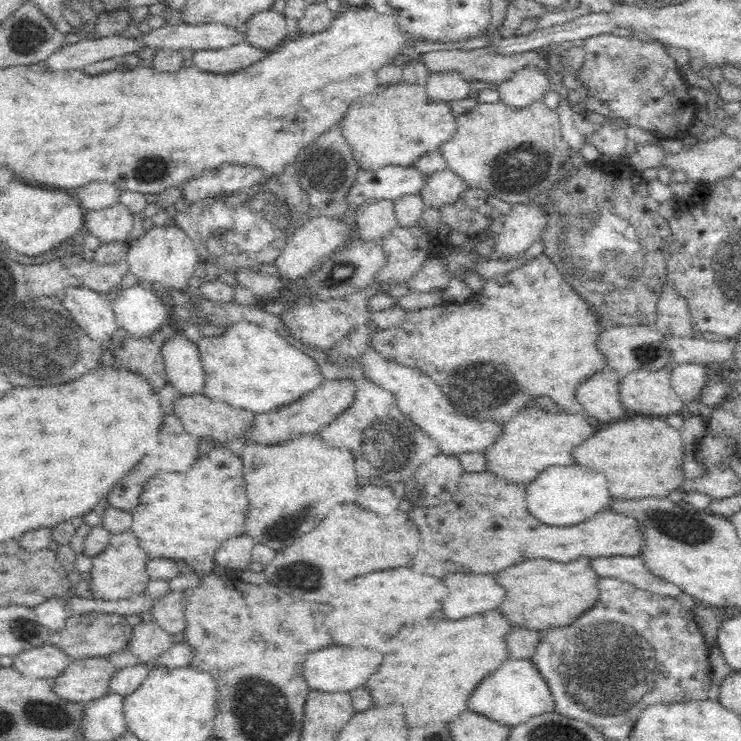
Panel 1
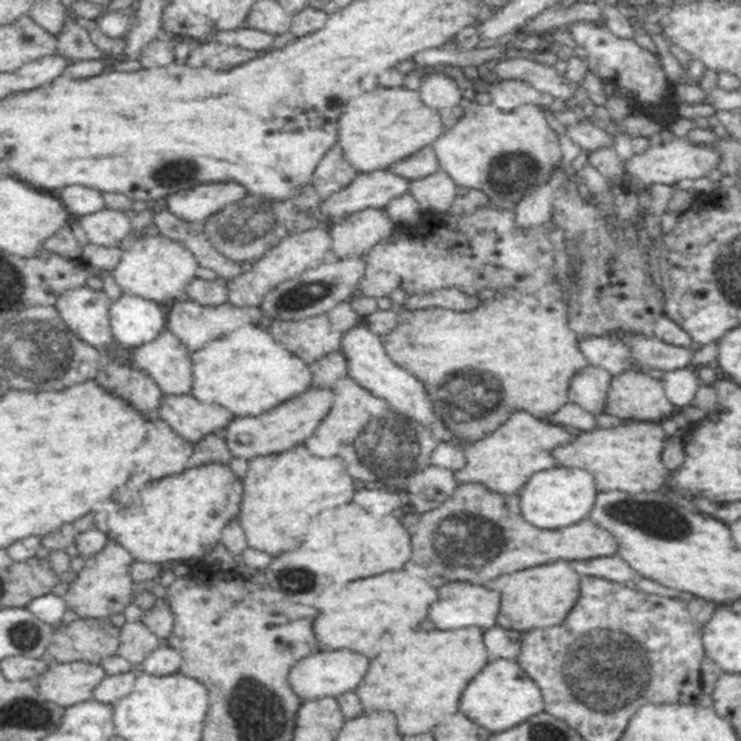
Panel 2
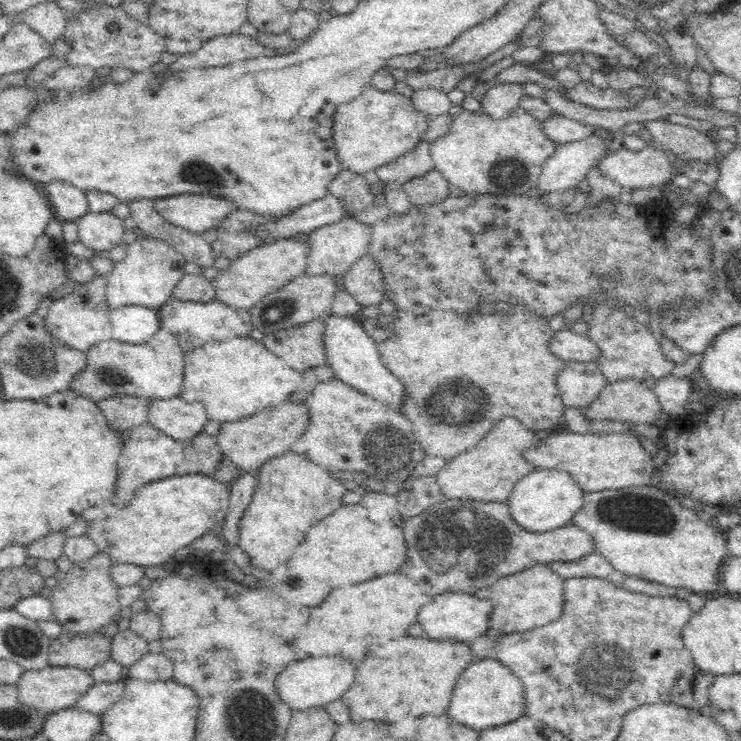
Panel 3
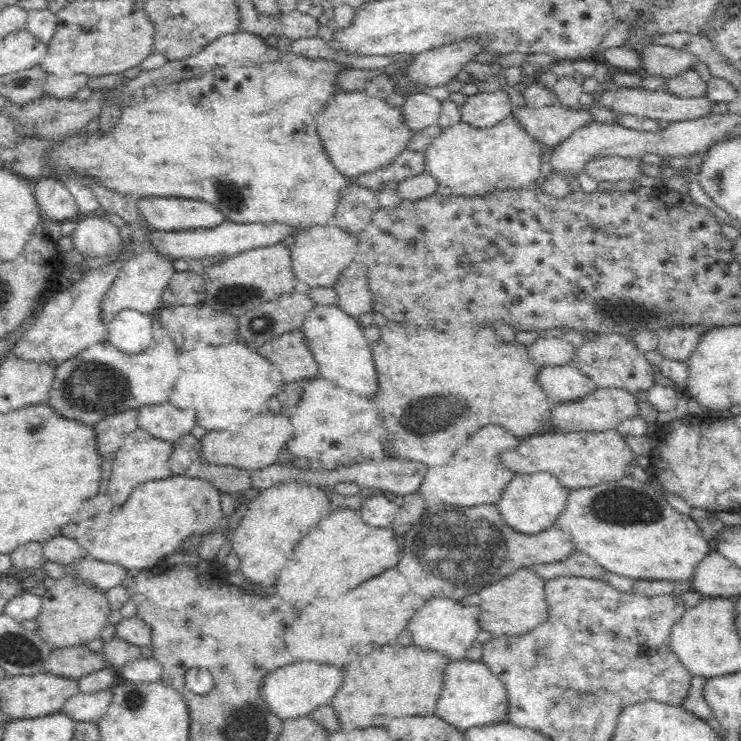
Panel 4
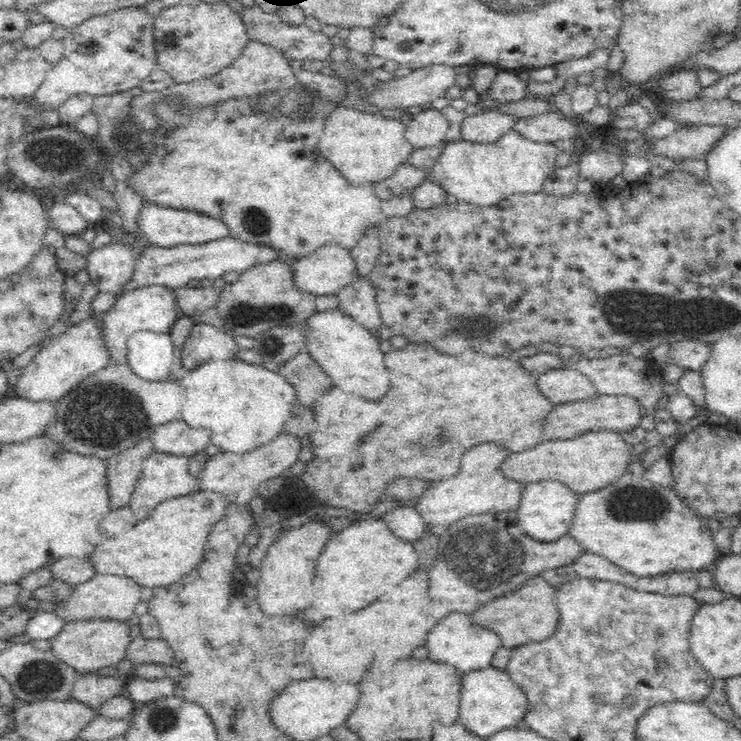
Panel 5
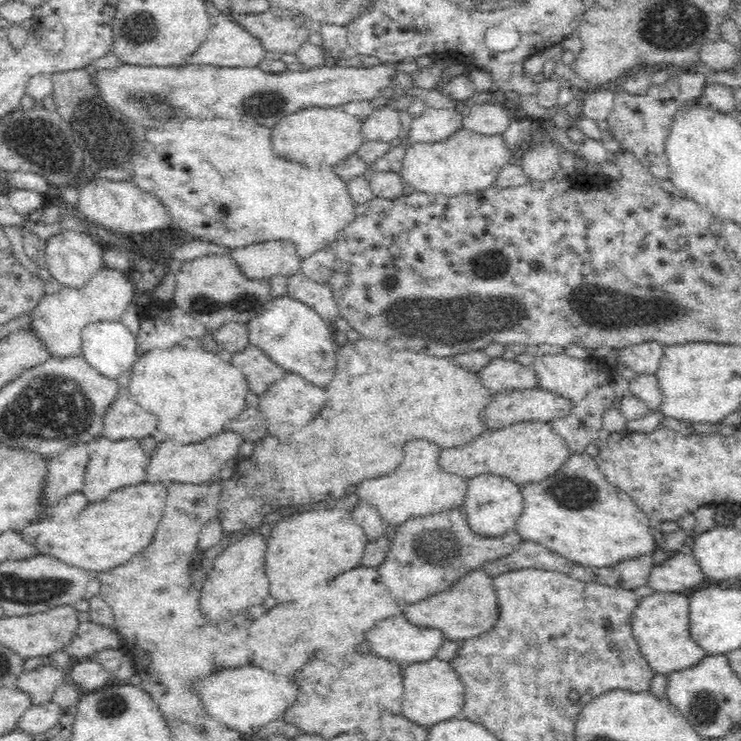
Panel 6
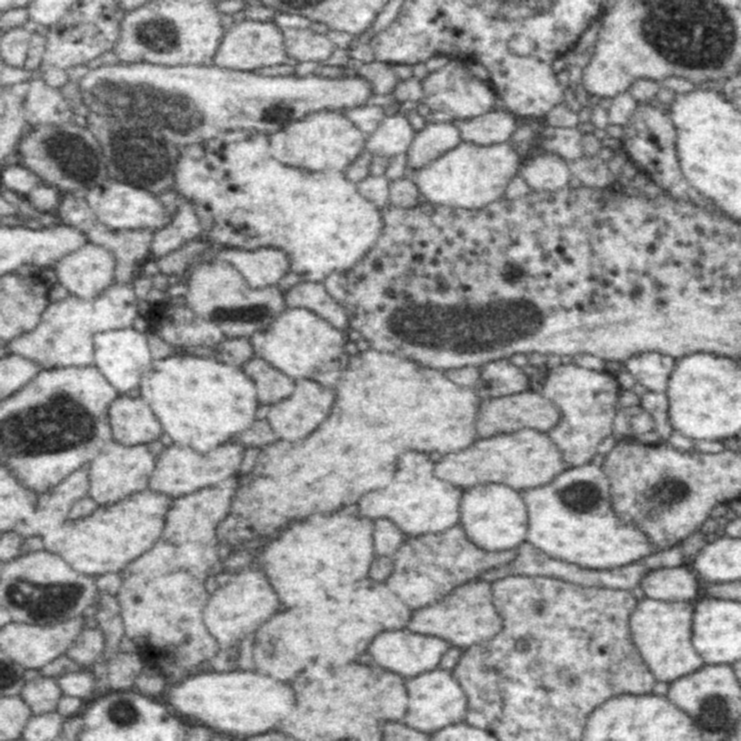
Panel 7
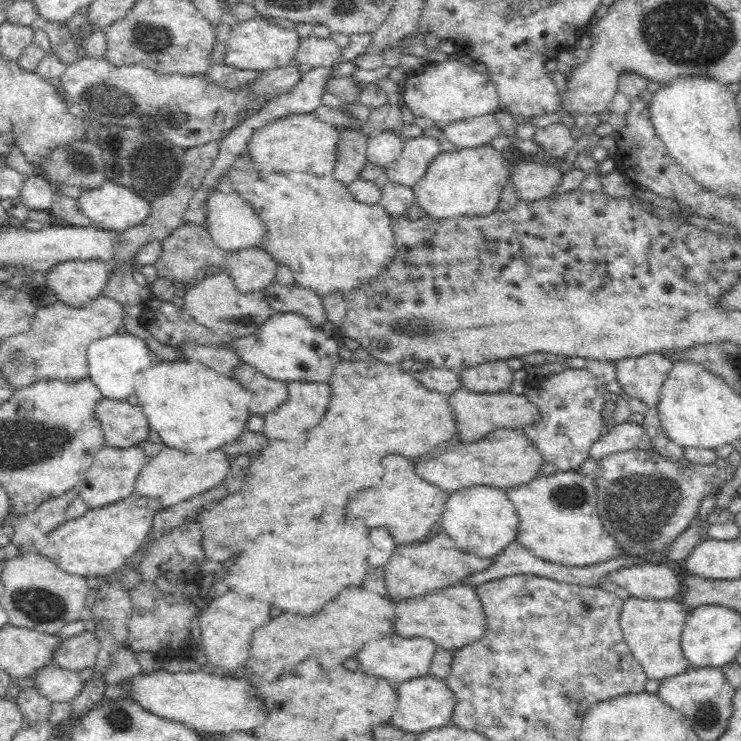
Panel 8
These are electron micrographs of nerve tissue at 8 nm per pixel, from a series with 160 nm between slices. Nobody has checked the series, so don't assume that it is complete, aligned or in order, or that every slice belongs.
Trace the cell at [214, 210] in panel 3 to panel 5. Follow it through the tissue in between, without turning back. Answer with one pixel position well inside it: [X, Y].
[166, 228]

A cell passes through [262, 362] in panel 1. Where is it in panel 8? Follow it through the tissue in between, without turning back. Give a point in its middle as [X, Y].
[193, 408]

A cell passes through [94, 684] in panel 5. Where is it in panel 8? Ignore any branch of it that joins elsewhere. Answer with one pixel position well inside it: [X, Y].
[35, 706]

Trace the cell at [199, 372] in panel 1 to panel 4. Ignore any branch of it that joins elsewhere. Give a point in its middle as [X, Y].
[103, 380]

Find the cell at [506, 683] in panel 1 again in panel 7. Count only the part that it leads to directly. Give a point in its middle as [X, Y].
[436, 700]

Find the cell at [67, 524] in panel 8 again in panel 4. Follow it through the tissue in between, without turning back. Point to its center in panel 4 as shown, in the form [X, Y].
[159, 515]

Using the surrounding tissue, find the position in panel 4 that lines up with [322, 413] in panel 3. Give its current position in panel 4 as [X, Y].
[322, 413]

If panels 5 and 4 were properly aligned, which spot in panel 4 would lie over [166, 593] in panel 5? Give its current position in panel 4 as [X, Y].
[137, 577]

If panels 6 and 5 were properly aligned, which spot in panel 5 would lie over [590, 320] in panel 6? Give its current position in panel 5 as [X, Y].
[628, 328]

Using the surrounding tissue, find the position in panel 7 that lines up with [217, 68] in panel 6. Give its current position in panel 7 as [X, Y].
[236, 71]

